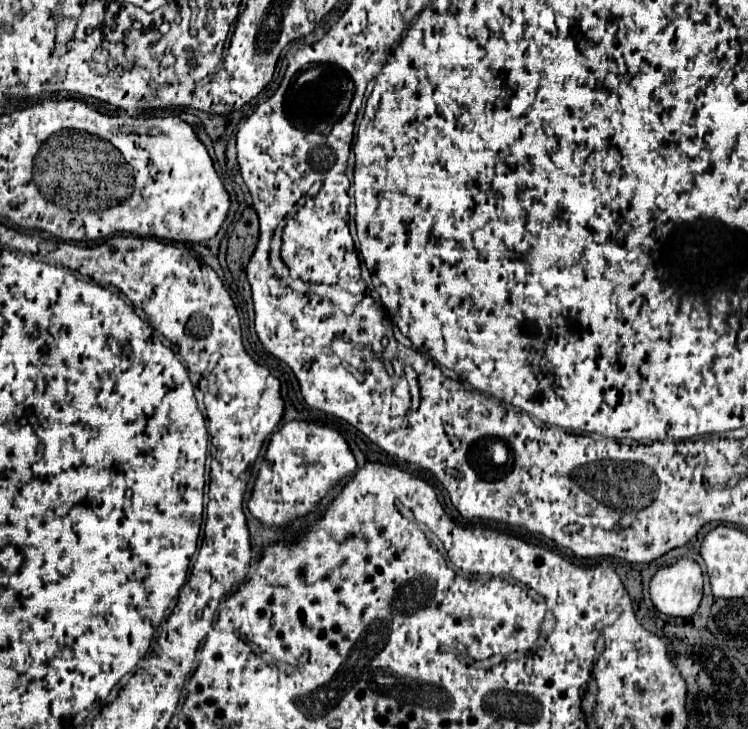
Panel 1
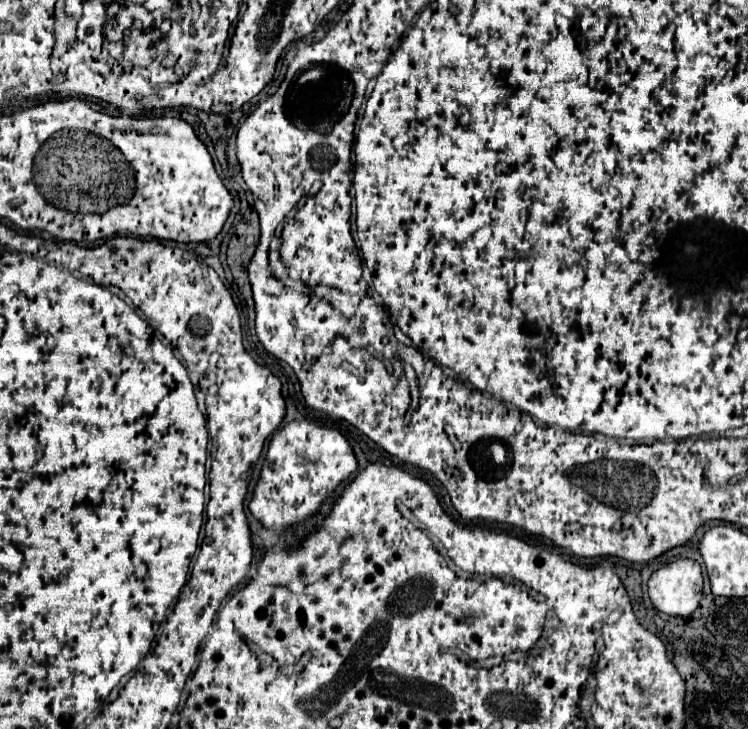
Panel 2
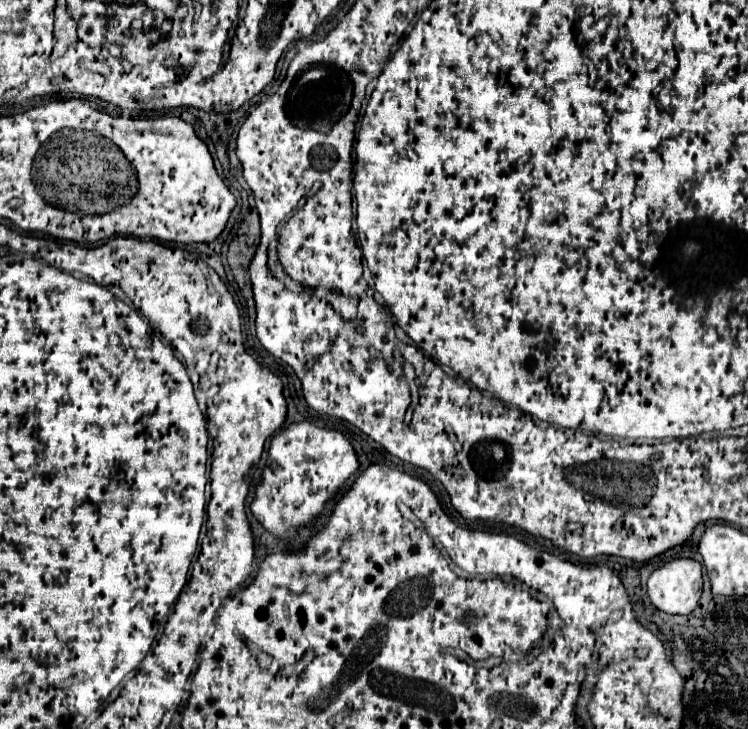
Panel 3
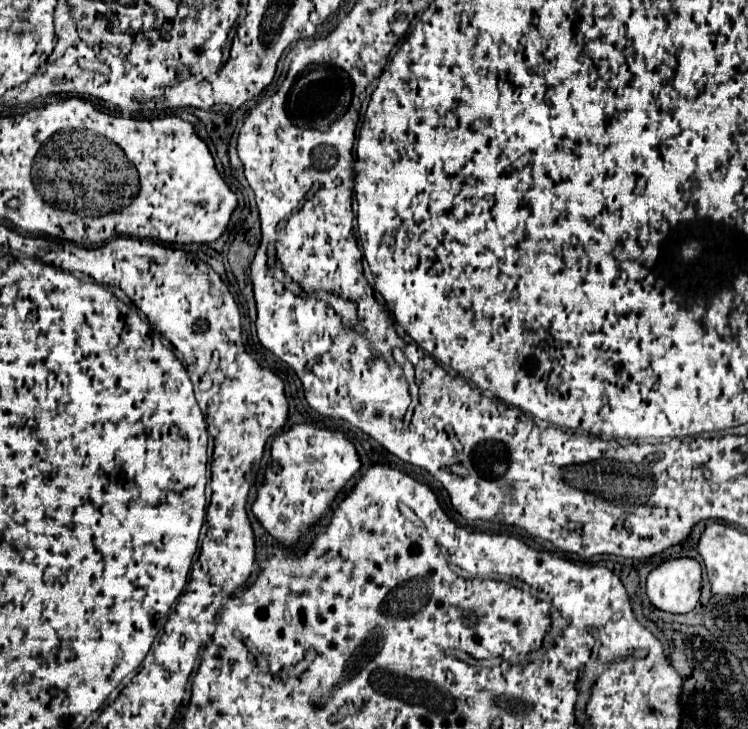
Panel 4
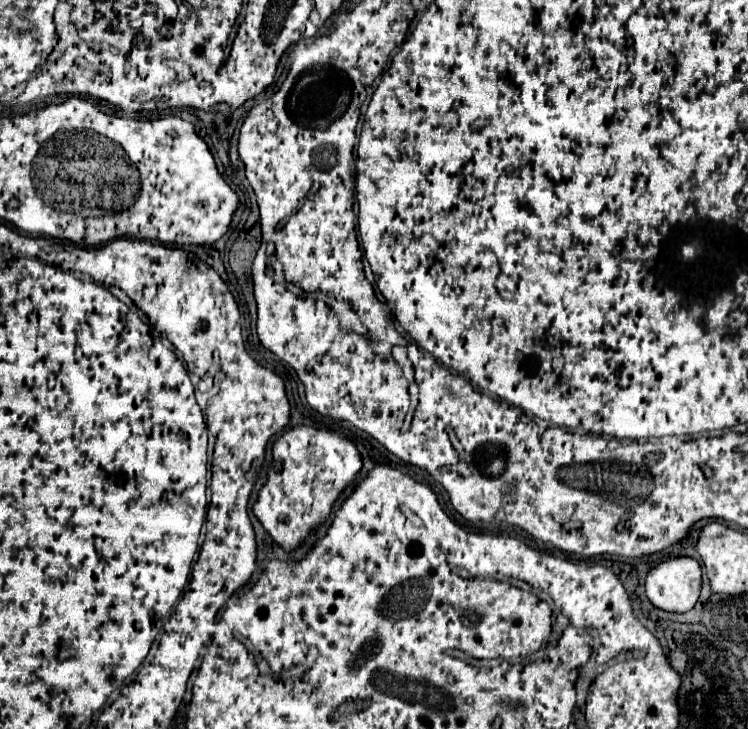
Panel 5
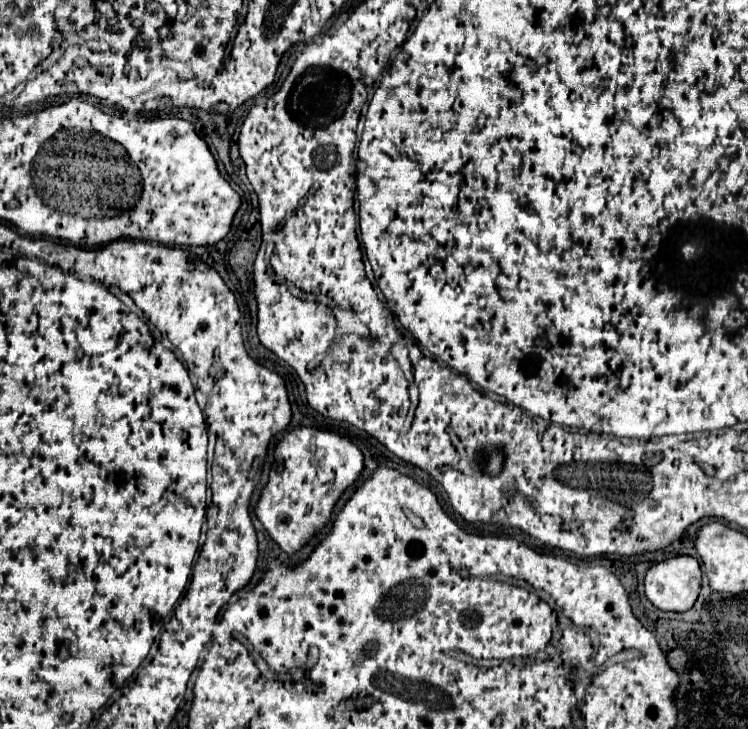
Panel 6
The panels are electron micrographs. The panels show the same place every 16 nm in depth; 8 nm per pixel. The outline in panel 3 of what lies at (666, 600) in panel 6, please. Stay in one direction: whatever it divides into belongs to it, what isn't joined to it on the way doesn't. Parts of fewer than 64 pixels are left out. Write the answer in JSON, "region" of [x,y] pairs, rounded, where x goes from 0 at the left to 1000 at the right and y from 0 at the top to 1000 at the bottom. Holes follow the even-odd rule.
{"region":[[[898,768],[866,793],[869,826],[890,842],[922,842],[939,818],[939,782],[930,768]]]}

